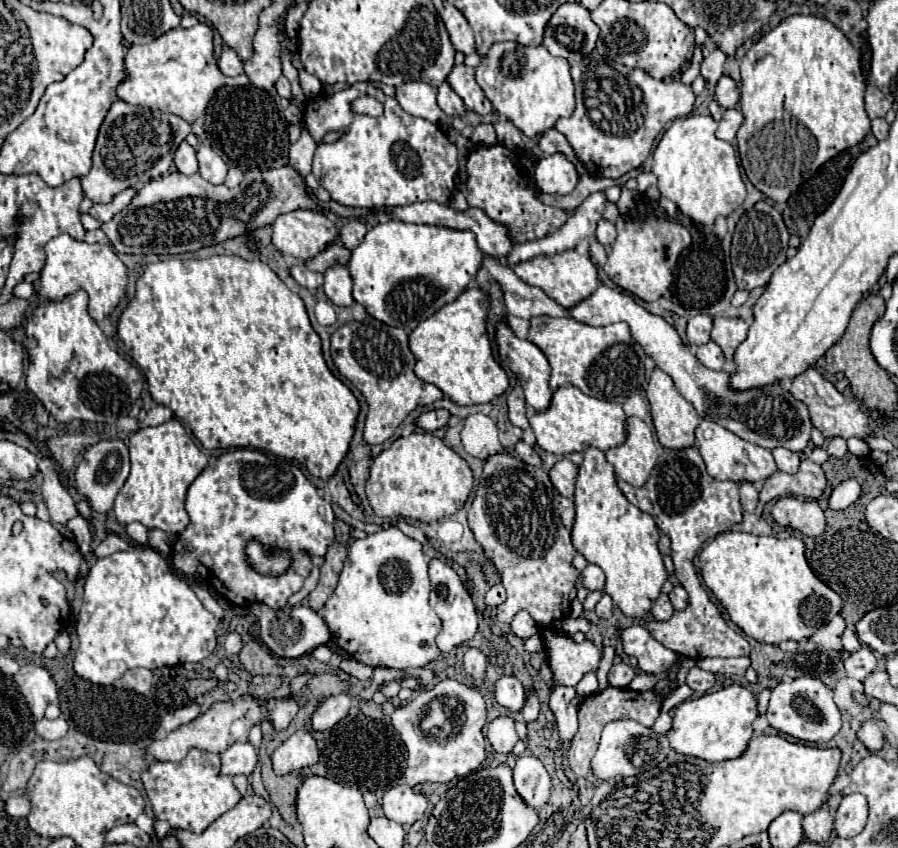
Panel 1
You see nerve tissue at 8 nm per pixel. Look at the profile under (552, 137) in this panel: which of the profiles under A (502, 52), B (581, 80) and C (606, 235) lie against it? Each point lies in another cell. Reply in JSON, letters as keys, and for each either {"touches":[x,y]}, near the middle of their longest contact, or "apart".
{"A":{"touches":[544,132]},"B":{"touches":[569,144]},"C":"apart"}

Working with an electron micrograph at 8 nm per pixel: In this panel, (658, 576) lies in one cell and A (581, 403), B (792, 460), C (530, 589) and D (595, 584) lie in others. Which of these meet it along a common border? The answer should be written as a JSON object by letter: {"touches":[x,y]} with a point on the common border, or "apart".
{"A":{"touches":[596,448]},"B":"apart","C":{"touches":[572,526]},"D":{"touches":[602,572]}}

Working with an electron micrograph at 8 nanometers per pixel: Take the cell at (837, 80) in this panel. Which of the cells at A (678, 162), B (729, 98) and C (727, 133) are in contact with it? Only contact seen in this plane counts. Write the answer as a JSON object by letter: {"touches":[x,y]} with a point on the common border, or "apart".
{"A":{"touches":[737,155]},"B":{"touches":[739,95]},"C":{"touches":[740,125]}}

